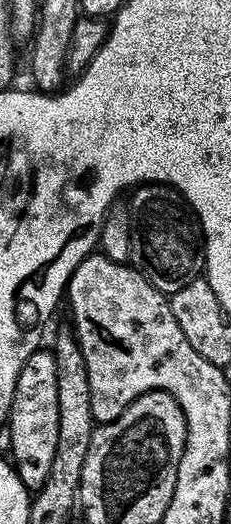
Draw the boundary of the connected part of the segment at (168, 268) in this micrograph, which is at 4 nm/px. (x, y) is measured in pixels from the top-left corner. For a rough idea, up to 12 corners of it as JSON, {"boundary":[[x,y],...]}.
{"boundary":[[175,188],[130,192],[131,258],[164,295],[205,271],[203,228]]}

